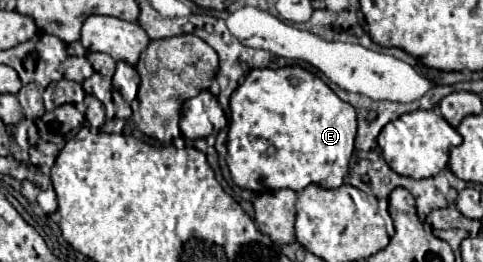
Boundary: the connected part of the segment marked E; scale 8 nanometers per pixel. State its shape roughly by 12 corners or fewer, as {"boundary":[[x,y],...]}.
{"boundary":[[303,67],[231,95],[241,189],[343,185],[355,109]]}

